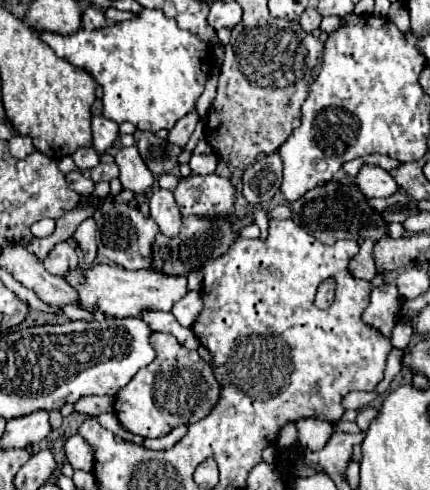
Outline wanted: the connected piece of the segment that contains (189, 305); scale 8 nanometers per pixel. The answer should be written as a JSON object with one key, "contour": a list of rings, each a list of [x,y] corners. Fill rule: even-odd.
{"contour":[[[188,292],[184,298],[180,298],[174,308],[172,308],[172,314],[176,316],[176,320],[190,328],[194,324],[194,320],[198,318],[200,314],[200,308],[202,308],[202,300],[200,300],[200,294],[198,292]]]}

